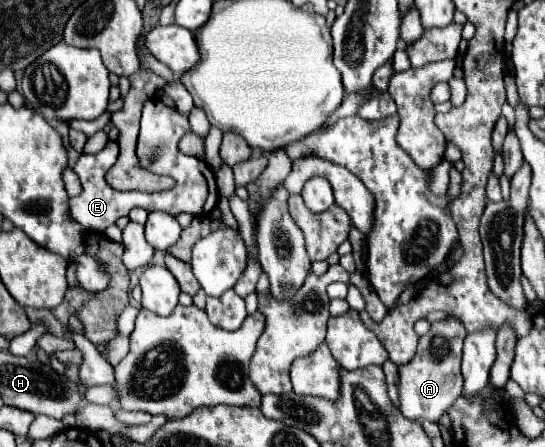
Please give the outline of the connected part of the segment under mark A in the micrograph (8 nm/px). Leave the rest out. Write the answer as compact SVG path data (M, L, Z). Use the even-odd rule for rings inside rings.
M455 318L431 324L431 330L421 336L415 358L399 368L399 410L409 420L429 420L439 422L441 414L451 408L451 404L461 396L463 378L459 374L461 350L465 340L463 324Z

